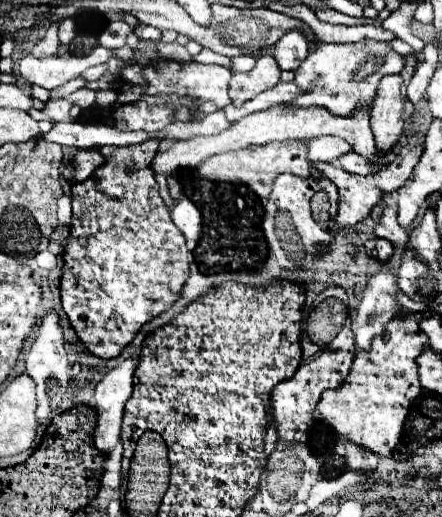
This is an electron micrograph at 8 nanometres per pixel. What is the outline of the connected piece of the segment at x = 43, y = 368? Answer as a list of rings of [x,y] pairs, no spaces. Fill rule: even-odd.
[[[49,313],[43,317],[43,323],[39,327],[37,339],[33,341],[25,367],[27,375],[35,381],[37,385],[37,397],[39,397],[39,407],[37,407],[37,419],[41,425],[49,425],[51,419],[55,417],[57,409],[61,407],[61,399],[67,393],[69,387],[69,363],[67,363],[67,351],[63,347],[63,329],[57,323],[57,315]]]

